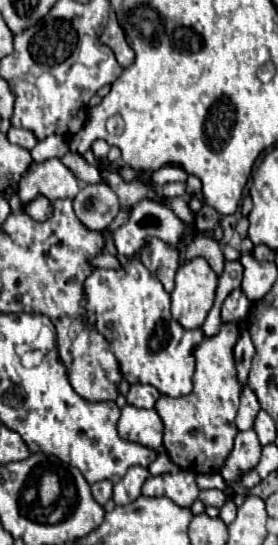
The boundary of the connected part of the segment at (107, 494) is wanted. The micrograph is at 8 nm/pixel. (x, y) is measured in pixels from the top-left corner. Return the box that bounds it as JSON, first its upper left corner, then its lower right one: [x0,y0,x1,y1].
[91,480,113,506]

